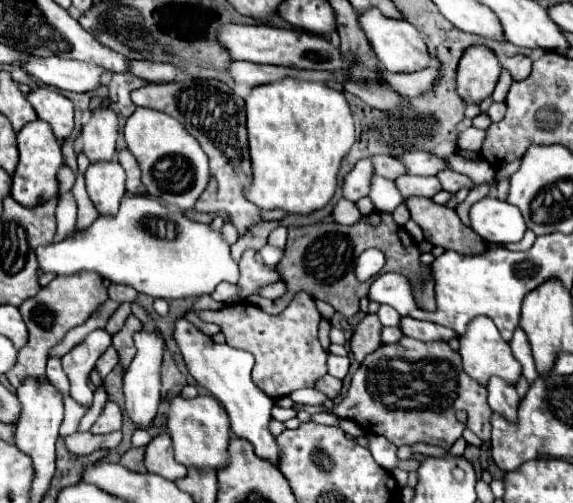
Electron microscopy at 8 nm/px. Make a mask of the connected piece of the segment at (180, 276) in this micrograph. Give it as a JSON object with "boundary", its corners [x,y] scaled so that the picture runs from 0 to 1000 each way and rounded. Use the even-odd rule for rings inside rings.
{"boundary":[[[223,388],[209,400],[209,416],[202,427],[171,427],[171,435],[150,451],[133,455],[129,467],[101,479],[63,491],[66,527],[77,543],[94,547],[133,547],[140,539],[164,539],[178,555],[234,571],[241,583],[283,594],[321,594],[321,590],[349,590],[366,586],[384,559],[415,563],[419,539],[412,519],[401,511],[401,487],[384,475],[384,459],[370,459],[363,447],[328,439],[318,423],[300,423],[293,412],[276,404],[272,396],[248,388]]]}

